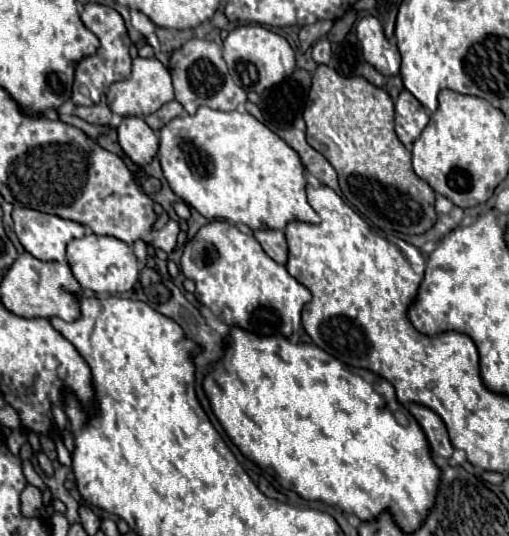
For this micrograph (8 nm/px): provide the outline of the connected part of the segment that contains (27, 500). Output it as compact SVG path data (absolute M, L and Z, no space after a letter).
M26 485L26 489L20 495L20 505L22 505L22 513L24 517L40 517L40 509L42 509L42 493L32 487Z

